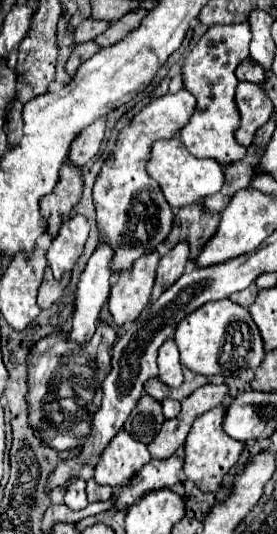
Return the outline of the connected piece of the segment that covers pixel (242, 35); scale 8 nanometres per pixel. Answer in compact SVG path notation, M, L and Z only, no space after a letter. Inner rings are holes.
M247 22L211 26L183 64L183 82L185 88L197 98L197 106L195 114L179 136L195 158L213 158L221 166L229 166L245 156L245 148L233 138L233 132L239 128L239 112L235 110L237 78L233 72L249 56L249 40L251 32Z

